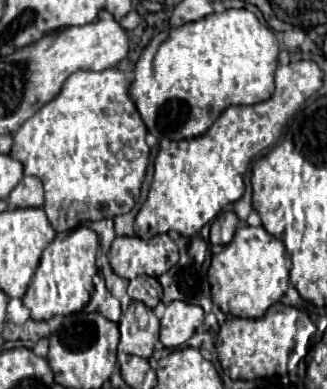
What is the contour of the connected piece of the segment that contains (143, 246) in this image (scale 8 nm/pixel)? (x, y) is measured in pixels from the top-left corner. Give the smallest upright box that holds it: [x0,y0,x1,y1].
[110,233,178,279]

